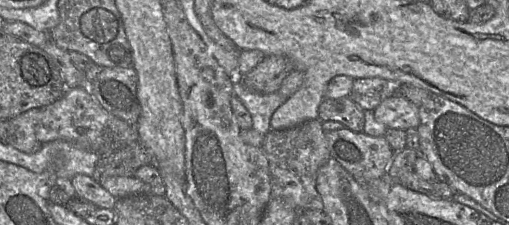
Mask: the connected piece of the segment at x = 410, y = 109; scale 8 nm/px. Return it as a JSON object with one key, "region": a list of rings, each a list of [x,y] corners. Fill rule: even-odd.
{"region":[[[396,93],[386,96],[373,112],[376,121],[391,129],[417,129],[420,123],[417,107]]]}

